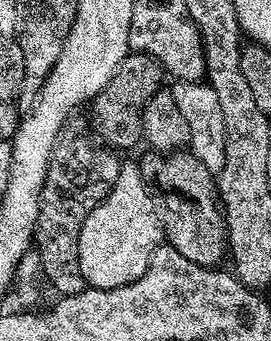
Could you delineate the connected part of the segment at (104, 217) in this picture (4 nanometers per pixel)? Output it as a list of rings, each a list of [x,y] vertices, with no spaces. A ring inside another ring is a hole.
[[[121,164],[120,174],[111,191],[89,213],[81,227],[81,237],[78,239],[78,259],[82,267],[85,282],[93,289],[117,289],[123,285],[134,283],[150,267],[150,255],[165,240],[164,223],[158,212],[157,202],[150,192],[150,186],[140,174],[139,164]]]

